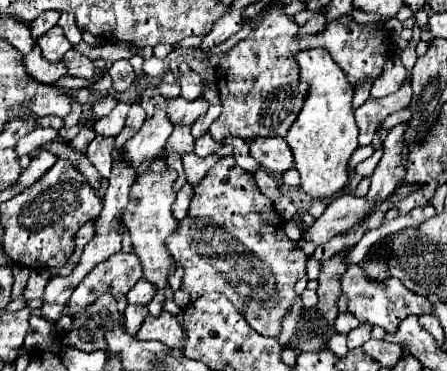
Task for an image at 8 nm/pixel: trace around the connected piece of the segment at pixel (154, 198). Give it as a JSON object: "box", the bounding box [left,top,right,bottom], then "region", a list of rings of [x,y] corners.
{"box":[123,165,179,317],"region":[[[141,165],[137,169],[137,181],[131,187],[129,203],[123,209],[123,223],[129,229],[129,235],[133,241],[133,251],[139,257],[139,261],[143,259],[143,265],[141,265],[143,279],[153,283],[157,289],[153,301],[146,306],[149,314],[155,315],[155,317],[163,311],[165,289],[169,287],[169,275],[177,267],[177,263],[173,261],[173,255],[167,251],[167,245],[165,245],[165,239],[169,235],[173,235],[179,227],[179,221],[173,217],[173,211],[171,211],[171,205],[175,201],[175,191],[173,191],[175,179],[177,179],[177,173],[173,169],[167,169],[167,173],[151,173],[151,171],[147,171],[147,165]]]}

